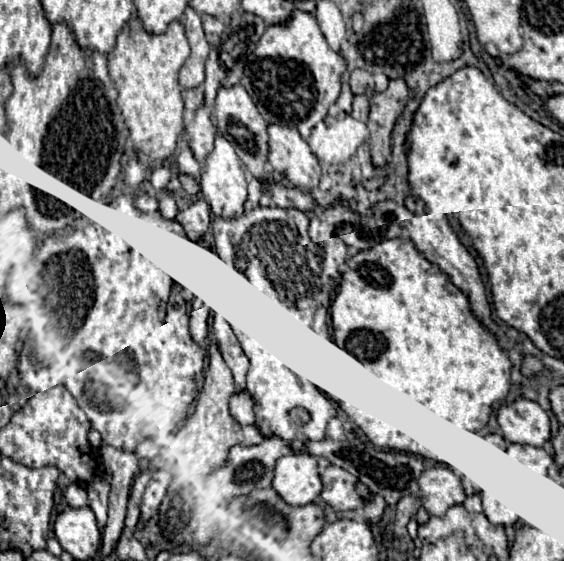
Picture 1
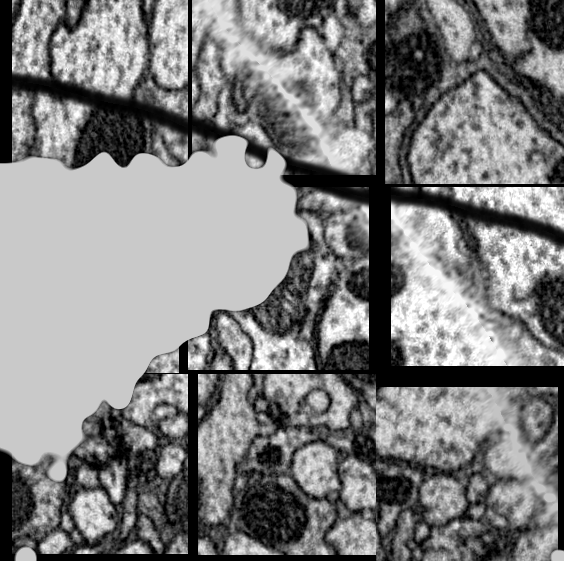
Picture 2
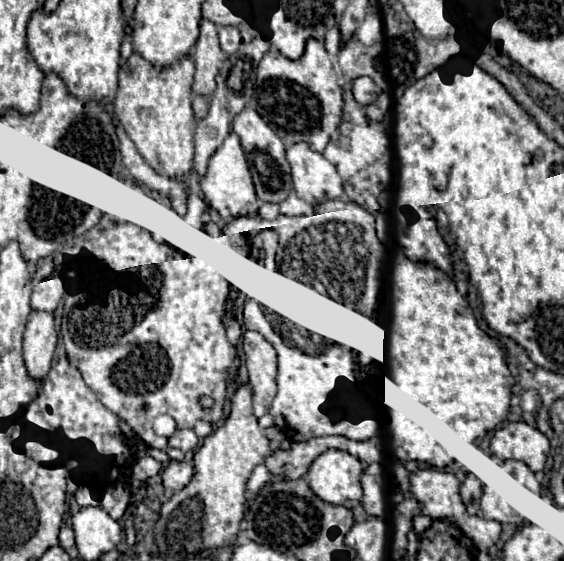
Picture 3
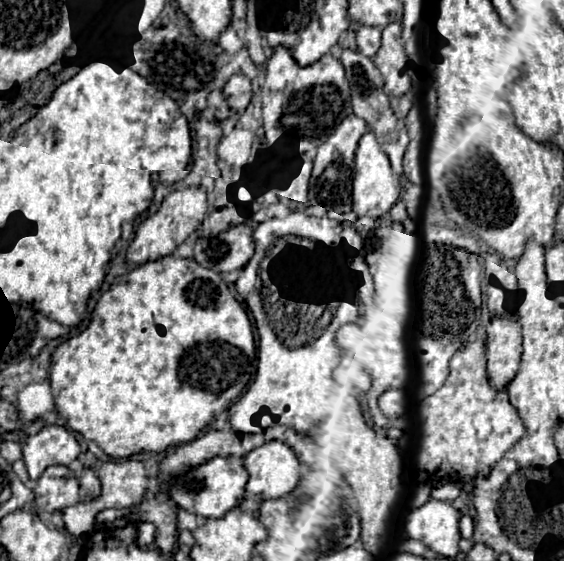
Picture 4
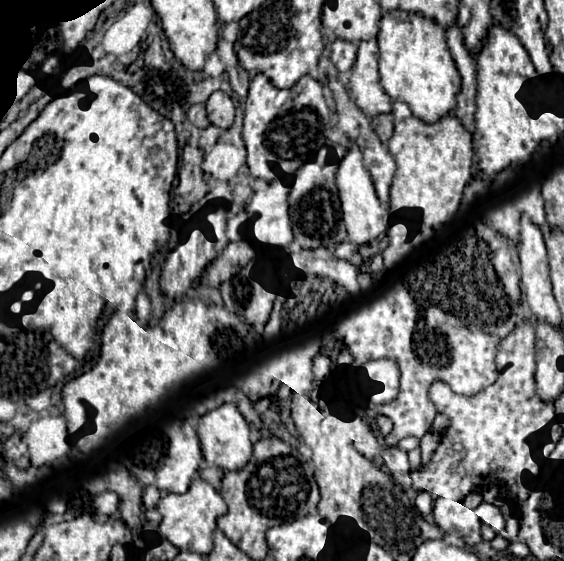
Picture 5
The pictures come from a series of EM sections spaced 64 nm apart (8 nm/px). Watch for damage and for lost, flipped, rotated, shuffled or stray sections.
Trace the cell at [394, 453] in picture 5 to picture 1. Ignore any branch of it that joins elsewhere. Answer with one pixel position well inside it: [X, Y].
[155, 494]

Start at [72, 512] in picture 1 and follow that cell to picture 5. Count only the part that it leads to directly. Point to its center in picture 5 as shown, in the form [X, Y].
[457, 514]

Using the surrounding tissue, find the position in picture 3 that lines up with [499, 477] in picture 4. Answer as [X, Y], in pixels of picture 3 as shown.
[41, 486]

